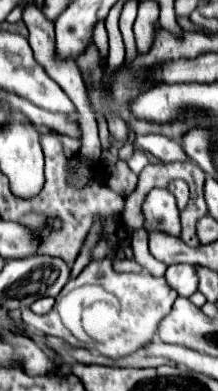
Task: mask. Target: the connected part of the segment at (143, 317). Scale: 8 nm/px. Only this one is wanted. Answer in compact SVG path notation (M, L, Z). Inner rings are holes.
M105 258L101 262L91 262L75 280L64 286L49 314L37 316L28 308L22 311L22 320L37 332L63 338L75 348L89 348L109 358L123 358L153 340L157 324L169 314L175 298L177 292L165 278L155 278L151 274L117 274L111 268L111 258ZM85 314L113 314L109 320L93 320L93 332L89 332L91 342L83 342L83 338L87 338L83 330Z

